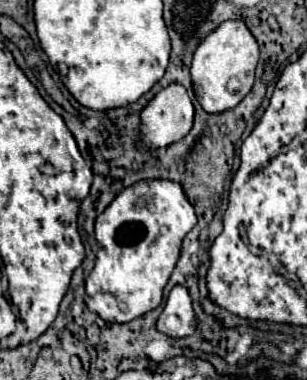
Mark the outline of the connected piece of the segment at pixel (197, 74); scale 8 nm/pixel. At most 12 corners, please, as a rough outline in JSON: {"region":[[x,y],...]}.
{"region":[[242,20],[196,48],[194,96],[208,114],[252,90],[258,42]]}

